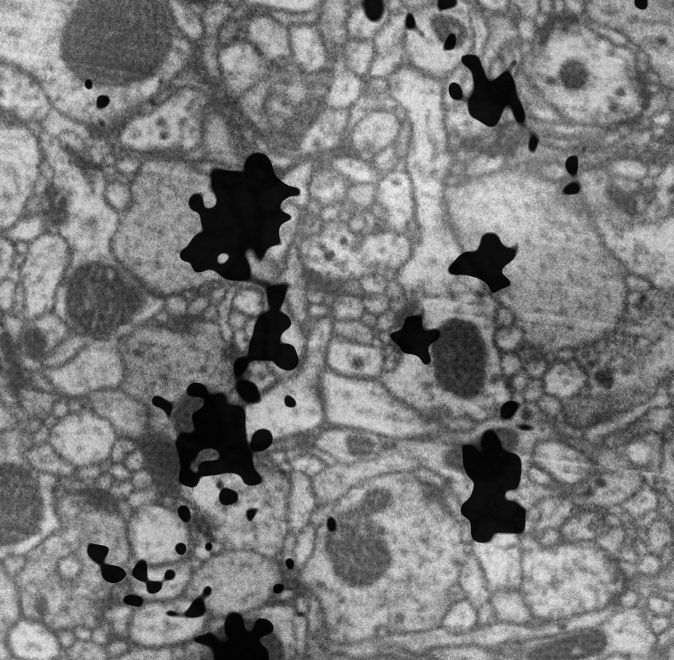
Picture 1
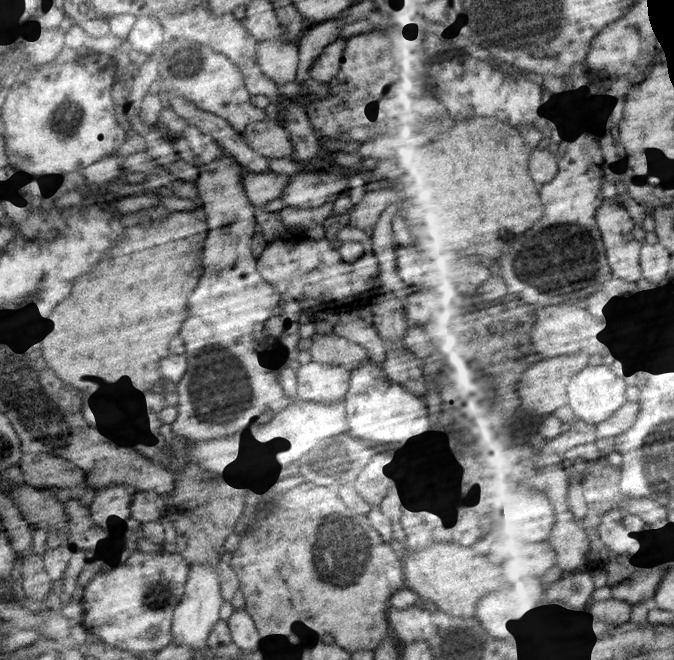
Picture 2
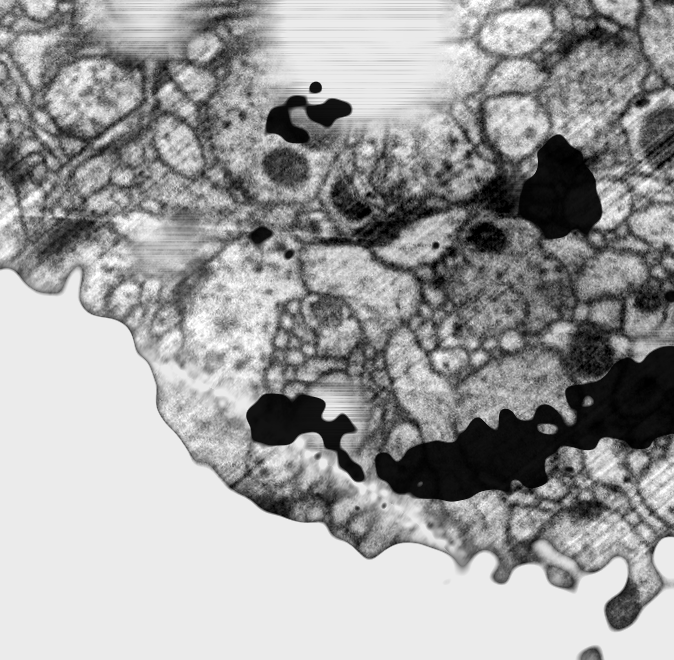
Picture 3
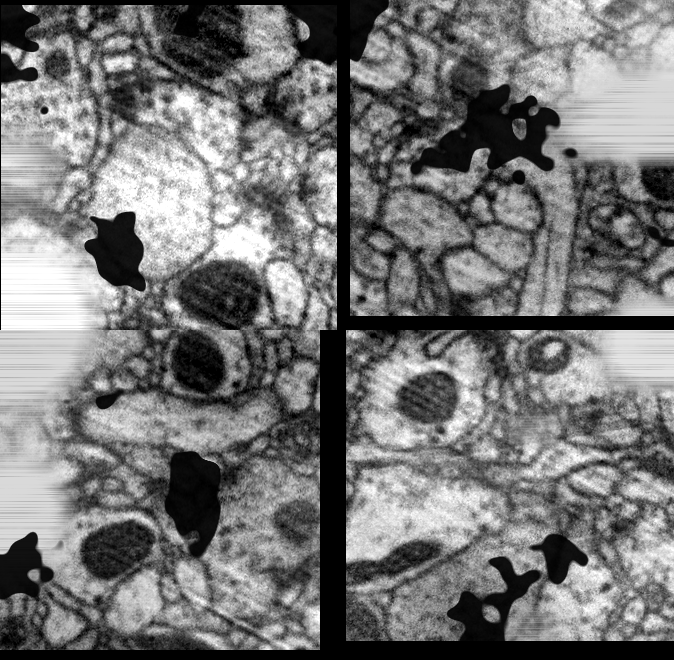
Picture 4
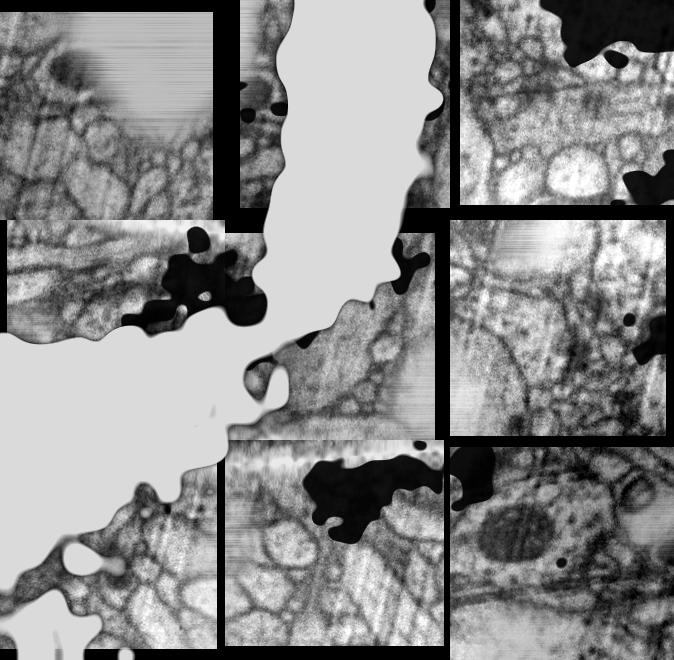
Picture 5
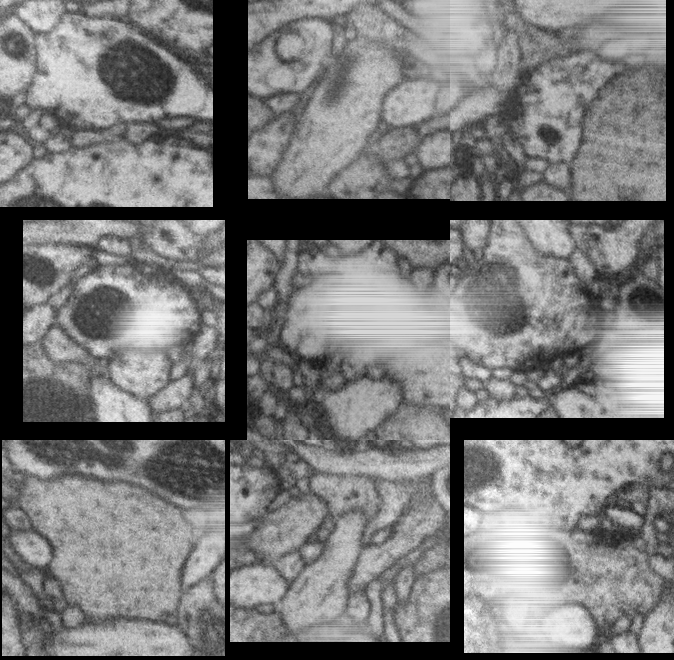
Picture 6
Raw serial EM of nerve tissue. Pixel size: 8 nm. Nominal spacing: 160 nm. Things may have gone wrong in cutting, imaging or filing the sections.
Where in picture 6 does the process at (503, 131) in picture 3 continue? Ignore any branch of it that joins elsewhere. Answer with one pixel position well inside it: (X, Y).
(411, 101)

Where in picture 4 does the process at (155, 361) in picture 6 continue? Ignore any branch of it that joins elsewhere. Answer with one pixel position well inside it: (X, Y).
(61, 625)

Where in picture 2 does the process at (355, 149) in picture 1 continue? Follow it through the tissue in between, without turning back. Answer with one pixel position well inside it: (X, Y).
(268, 138)

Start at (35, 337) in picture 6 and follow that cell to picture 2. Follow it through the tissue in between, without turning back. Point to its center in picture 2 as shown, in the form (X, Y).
(243, 632)

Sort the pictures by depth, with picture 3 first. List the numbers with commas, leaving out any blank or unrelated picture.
3, 1, 2, 4, 5, 6

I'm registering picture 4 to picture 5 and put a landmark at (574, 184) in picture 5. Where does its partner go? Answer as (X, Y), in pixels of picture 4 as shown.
(363, 75)

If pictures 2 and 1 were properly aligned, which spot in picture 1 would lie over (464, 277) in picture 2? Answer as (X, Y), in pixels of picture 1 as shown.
(200, 301)

